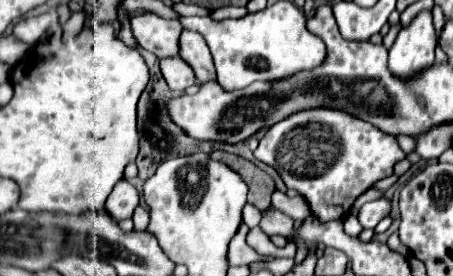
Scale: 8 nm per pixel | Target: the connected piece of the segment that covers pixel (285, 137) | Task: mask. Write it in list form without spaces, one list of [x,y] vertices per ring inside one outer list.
[[[328,107],[292,113],[284,121],[272,125],[260,139],[254,157],[272,165],[284,179],[288,189],[296,189],[306,197],[314,217],[330,221],[344,217],[356,197],[370,189],[378,179],[392,175],[394,163],[406,157],[392,135],[384,135],[372,123]]]

